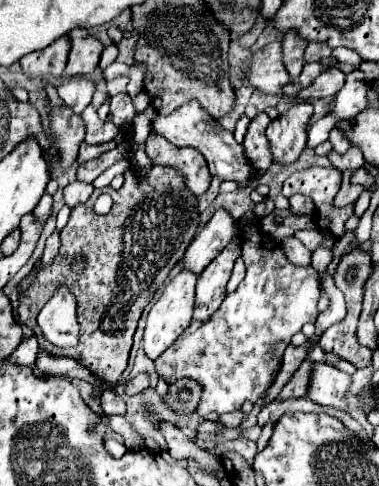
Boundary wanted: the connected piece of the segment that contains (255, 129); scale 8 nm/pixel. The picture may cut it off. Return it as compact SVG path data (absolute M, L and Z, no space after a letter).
M258 114L248 130L246 130L246 136L244 136L244 156L248 158L248 162L252 164L252 178L246 180L246 182L238 182L238 188L246 188L250 186L252 182L256 182L266 170L268 166L272 164L272 154L270 154L270 146L268 146L268 138L266 138L266 128L270 124L270 118L268 114Z

